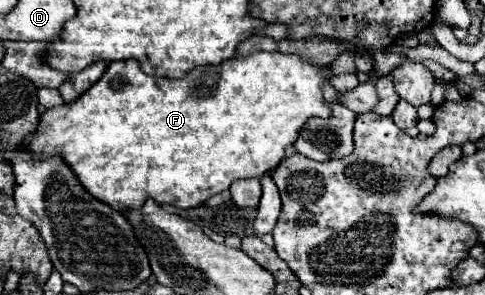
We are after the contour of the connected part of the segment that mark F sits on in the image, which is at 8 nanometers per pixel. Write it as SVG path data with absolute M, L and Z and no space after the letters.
M257 52L257 54L245 56L245 58L243 56L229 58L219 66L199 66L199 68L191 70L189 76L179 78L179 80L149 76L139 68L137 60L111 62L107 66L107 72L99 78L99 82L93 88L89 88L87 92L83 92L75 102L45 110L39 116L37 132L33 132L33 136L29 138L25 148L35 156L35 160L45 160L49 156L61 156L61 160L65 160L65 164L69 164L69 168L73 170L73 174L81 182L81 186L91 196L101 200L103 204L109 204L109 208L113 208L113 210L119 210L119 212L137 210L137 208L141 208L141 204L145 204L147 198L155 200L157 204L173 204L177 208L197 208L211 196L227 190L235 180L259 178L265 172L273 170L285 158L285 148L297 140L297 130L311 116L327 118L331 114L329 106L325 104L323 94L321 94L321 84L329 82L331 76L325 76L323 72L325 72L325 68L317 68L317 66L301 60L299 56L289 56L289 54L279 54L279 52Z

